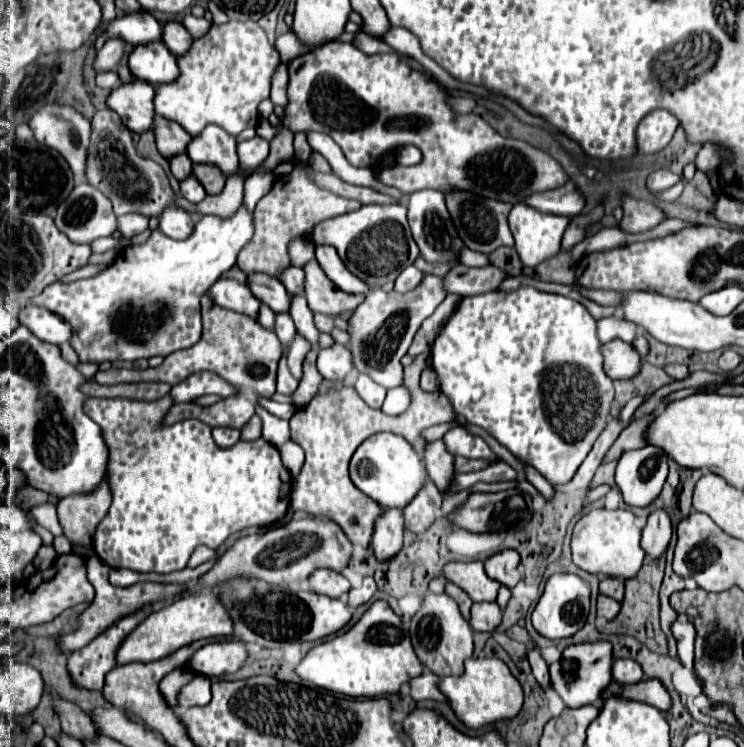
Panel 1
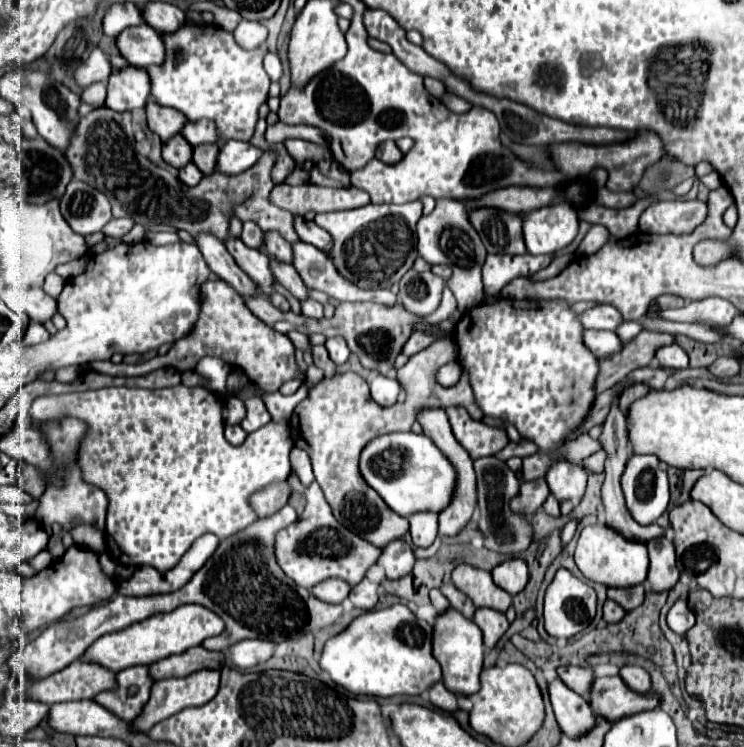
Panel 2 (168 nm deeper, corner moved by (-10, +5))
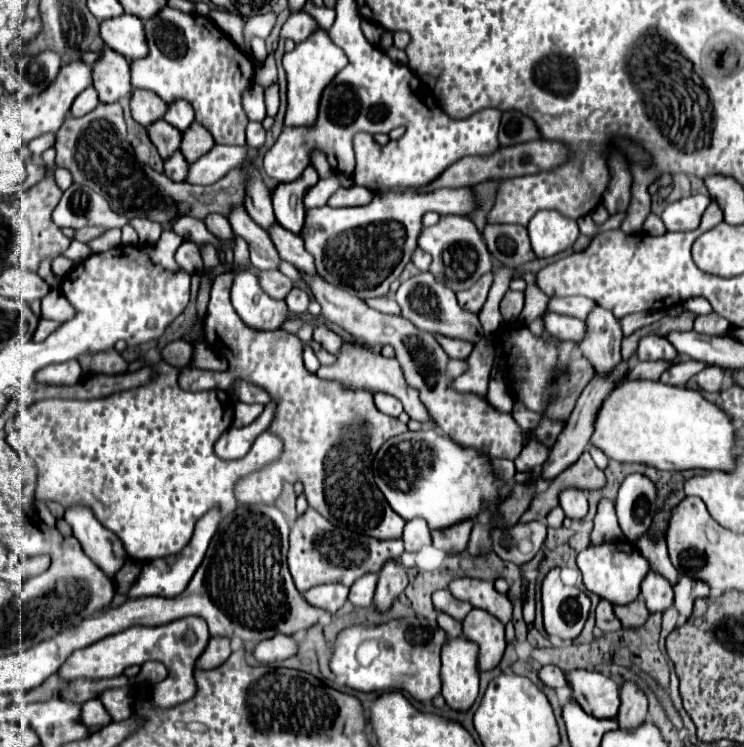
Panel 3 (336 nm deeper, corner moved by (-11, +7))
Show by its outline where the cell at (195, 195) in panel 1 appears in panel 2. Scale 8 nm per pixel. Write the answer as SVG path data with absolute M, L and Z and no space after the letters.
M189 162L187 166L183 166L183 168L179 170L179 180L181 180L183 184L187 184L187 186L197 186L201 178L203 178L203 174L201 174L201 170L199 170L193 162Z

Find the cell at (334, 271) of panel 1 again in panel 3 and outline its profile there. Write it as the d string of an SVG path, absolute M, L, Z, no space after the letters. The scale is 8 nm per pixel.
M308 166L298 180L280 182L272 190L272 206L276 212L276 222L280 226L284 226L286 230L290 230L294 234L300 234L304 216L306 216L306 208L304 208L302 200L304 200L304 194L316 182L318 182L318 172L314 170L314 166Z

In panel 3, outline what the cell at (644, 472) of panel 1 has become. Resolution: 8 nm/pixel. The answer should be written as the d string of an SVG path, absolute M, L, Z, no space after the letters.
M642 474L626 476L616 498L616 516L628 542L634 544L648 530L656 506L656 486Z

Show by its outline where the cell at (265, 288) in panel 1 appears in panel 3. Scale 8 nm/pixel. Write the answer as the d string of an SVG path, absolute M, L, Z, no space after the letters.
M208 214L208 218L204 220L204 224L218 238L224 238L226 240L226 238L232 238L234 236L228 220L224 216L220 216L220 214Z

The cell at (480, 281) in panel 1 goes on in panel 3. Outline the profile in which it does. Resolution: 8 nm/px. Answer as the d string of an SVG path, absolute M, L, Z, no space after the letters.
M416 248L416 250L414 250L414 254L412 254L412 264L414 264L416 268L420 268L422 272L426 272L430 262L432 262L432 258L430 258L422 248Z

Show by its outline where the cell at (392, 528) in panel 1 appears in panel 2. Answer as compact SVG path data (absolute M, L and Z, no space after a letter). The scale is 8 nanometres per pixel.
M395 538L381 550L377 564L383 566L387 578L397 580L413 570L413 564L415 564L413 548L403 538Z

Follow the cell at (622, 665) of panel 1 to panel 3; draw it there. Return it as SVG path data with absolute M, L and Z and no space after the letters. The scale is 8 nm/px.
M626 682L620 688L620 710L618 710L618 724L624 730L636 730L646 722L646 712L648 712L648 700L644 692L632 684Z

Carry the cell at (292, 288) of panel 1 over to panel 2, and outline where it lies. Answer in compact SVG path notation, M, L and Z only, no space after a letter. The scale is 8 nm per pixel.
M267 232L267 246L265 252L271 254L273 258L277 258L283 264L293 264L293 248L287 240L279 238L279 234L275 232Z

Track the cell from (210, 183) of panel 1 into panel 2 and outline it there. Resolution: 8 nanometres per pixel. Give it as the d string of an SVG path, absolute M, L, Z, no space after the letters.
M197 146L197 148L193 148L193 164L205 176L209 176L217 170L217 156L219 156L217 146Z

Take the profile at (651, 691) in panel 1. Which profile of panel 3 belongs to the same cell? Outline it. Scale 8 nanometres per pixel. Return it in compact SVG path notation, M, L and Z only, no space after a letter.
M572 670L566 678L572 688L572 698L584 712L594 718L616 718L620 706L620 686L612 678L588 670Z

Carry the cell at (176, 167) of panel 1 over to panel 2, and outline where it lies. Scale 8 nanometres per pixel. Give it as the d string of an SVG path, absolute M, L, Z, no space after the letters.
M175 136L171 138L171 142L163 144L163 158L167 164L175 168L187 166L191 162L191 154L193 154L193 146L187 144L183 136Z

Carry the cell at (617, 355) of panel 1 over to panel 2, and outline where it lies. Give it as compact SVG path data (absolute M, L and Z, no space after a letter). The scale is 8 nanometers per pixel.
M587 330L587 334L583 334L583 340L587 342L587 346L591 346L591 350L595 350L597 358L609 358L623 350L623 342L615 332Z

